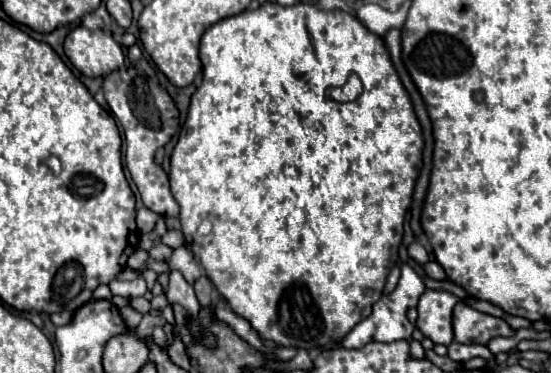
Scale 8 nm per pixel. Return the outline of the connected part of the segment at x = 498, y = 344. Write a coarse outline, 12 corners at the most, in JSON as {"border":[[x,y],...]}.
{"border":[[493,337],[487,343],[493,355],[509,353],[517,341],[513,337]]}

